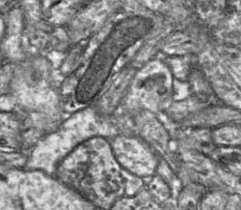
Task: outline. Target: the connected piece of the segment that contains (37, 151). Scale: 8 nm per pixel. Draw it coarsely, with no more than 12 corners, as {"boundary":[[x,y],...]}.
{"boundary":[[95,106],[65,116],[29,151],[24,167],[55,176],[84,141],[137,135],[119,111]]}

